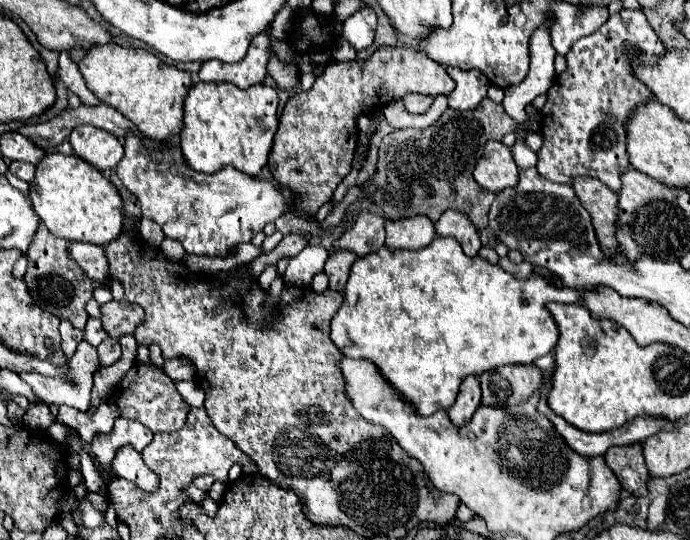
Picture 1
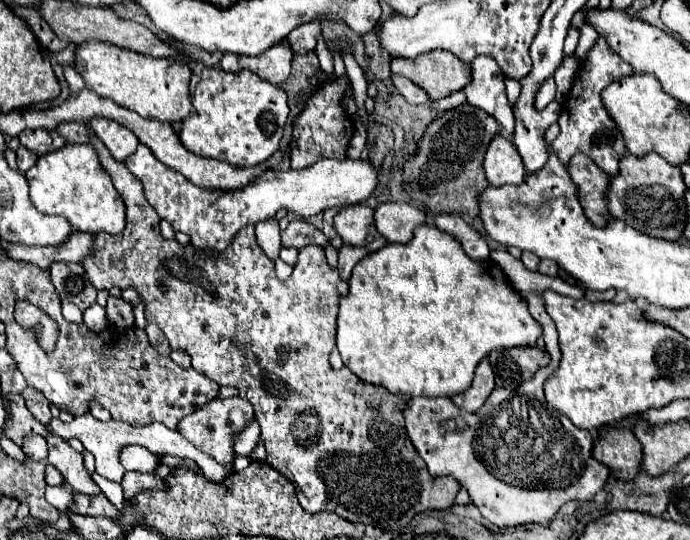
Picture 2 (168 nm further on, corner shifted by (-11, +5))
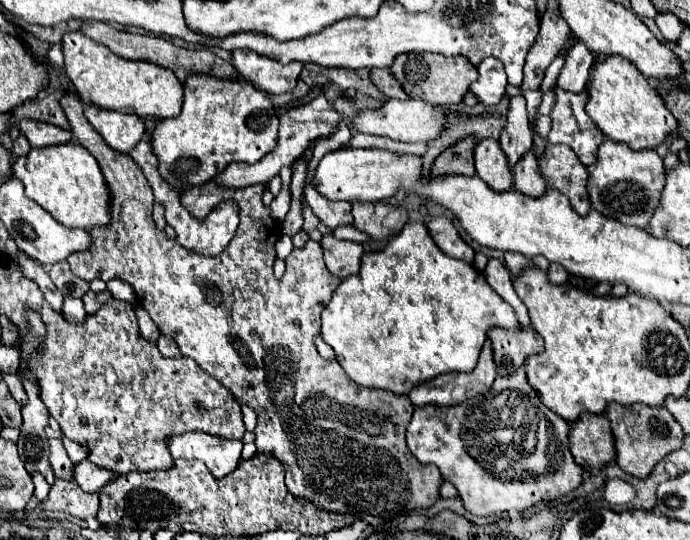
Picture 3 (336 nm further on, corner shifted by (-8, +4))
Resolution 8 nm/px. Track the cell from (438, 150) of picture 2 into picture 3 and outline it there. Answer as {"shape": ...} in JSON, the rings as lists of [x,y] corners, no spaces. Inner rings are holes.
{"shape":[[[464,138],[446,148],[434,162],[432,174],[464,174],[474,176],[474,138]]]}

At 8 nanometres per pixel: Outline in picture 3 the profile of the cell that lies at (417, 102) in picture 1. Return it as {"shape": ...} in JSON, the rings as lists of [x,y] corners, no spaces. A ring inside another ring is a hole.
{"shape":[[[372,68],[370,70],[370,80],[376,84],[376,88],[380,92],[384,92],[388,98],[406,98],[406,92],[402,90],[402,86],[398,86],[396,78],[390,76],[388,68]]]}

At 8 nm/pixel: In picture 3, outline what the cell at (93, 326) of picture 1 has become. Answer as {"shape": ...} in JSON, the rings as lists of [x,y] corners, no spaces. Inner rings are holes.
{"shape":[[[66,296],[64,298],[64,304],[62,304],[62,316],[68,320],[68,322],[72,322],[72,324],[80,324],[80,322],[84,322],[84,304],[82,304],[82,300],[76,300],[76,298],[70,298],[70,296]]]}

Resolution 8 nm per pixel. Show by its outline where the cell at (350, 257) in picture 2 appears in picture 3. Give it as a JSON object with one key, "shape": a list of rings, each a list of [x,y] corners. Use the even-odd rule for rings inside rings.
{"shape":[[[324,234],[320,244],[324,248],[324,262],[334,276],[344,280],[352,274],[358,274],[360,258],[364,254],[362,244],[350,240],[338,240],[332,234]]]}

